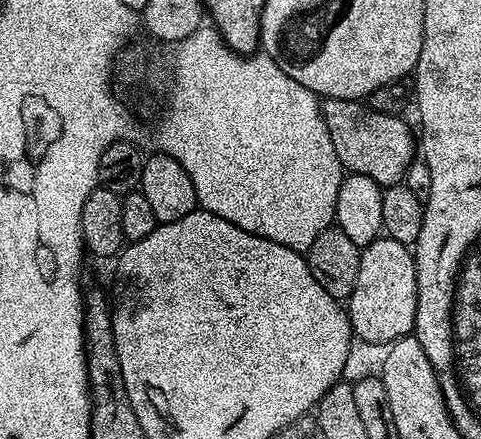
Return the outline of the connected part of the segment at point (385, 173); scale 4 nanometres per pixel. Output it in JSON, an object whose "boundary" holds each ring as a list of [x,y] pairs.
{"boundary":[[[324,98],[321,102],[323,119],[327,123],[327,135],[331,135],[331,147],[339,155],[342,170],[350,174],[370,176],[379,186],[388,187],[404,182],[409,164],[415,160],[415,133],[400,116],[392,117],[376,113],[360,100]]]}

